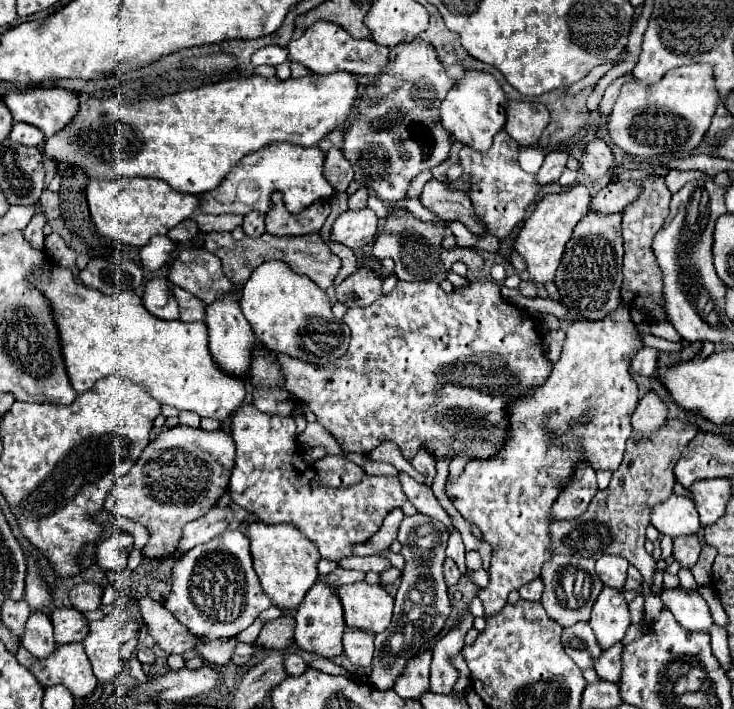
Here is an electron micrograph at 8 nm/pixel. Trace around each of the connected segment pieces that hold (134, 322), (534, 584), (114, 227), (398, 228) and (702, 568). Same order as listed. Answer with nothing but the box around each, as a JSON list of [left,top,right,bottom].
[[28,262,246,420],[520,578,544,600],[86,178,242,246],[372,210,484,284],[692,544,716,584]]

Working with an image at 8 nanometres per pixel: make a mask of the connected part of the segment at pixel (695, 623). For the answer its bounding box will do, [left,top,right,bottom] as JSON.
[660,588,714,630]

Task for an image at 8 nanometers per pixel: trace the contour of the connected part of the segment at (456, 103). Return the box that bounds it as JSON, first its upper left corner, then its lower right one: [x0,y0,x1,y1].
[440,70,506,152]

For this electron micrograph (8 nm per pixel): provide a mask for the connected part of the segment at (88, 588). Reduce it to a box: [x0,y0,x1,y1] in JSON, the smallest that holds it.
[70,582,102,612]

